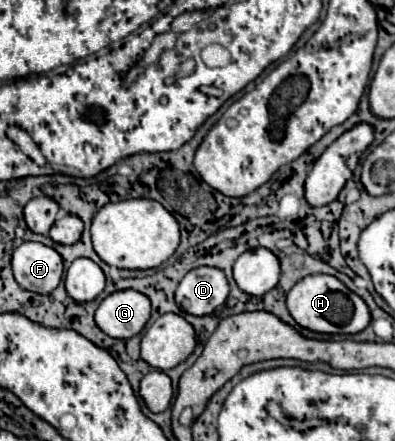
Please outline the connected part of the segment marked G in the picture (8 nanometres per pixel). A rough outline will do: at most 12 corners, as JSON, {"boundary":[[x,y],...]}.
{"boundary":[[136,290],[106,296],[96,326],[110,338],[136,336],[150,300]]}

